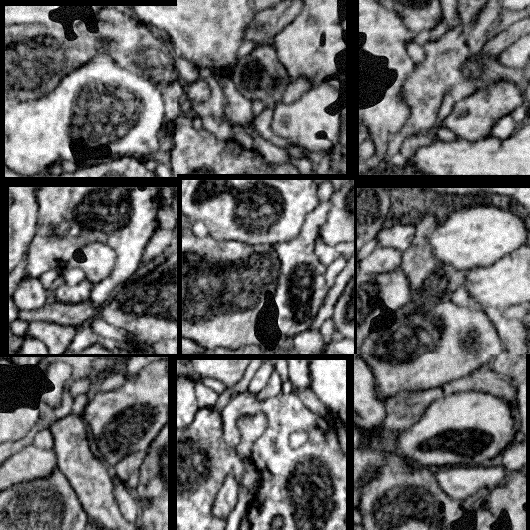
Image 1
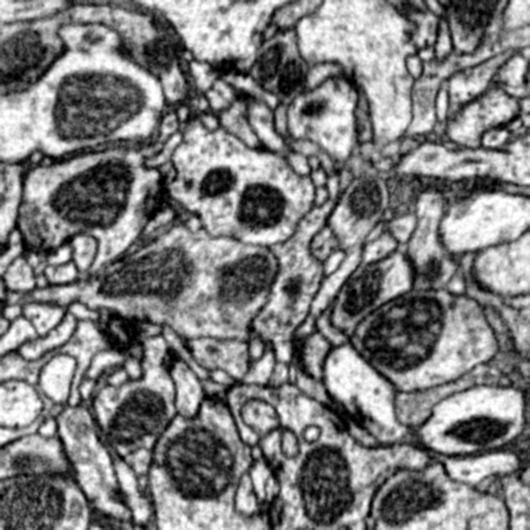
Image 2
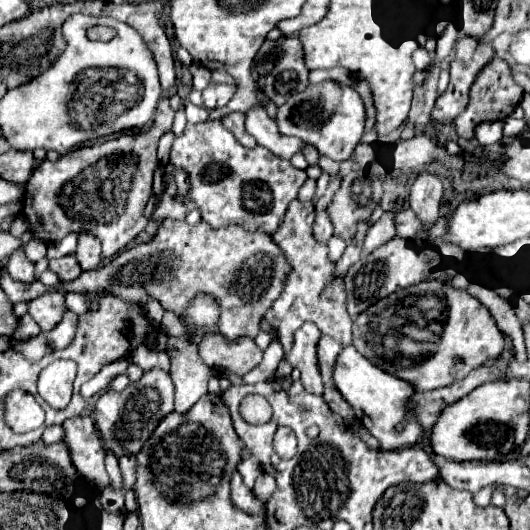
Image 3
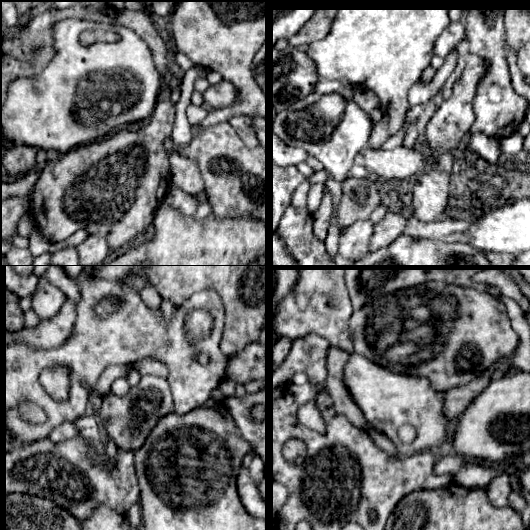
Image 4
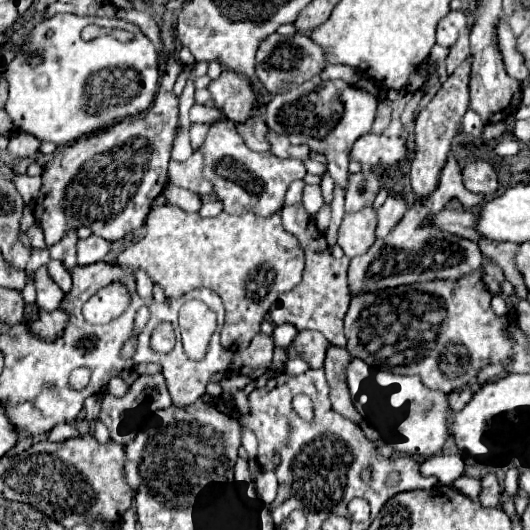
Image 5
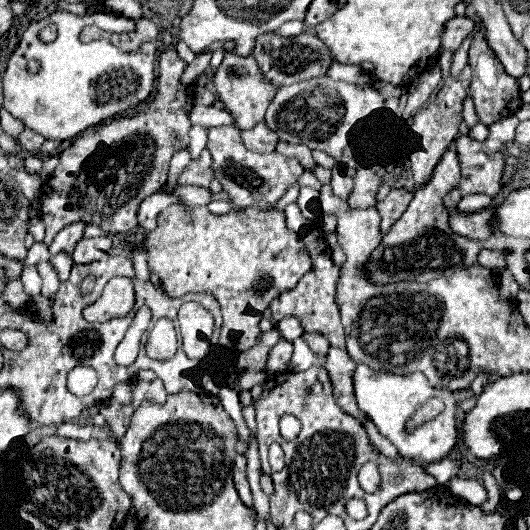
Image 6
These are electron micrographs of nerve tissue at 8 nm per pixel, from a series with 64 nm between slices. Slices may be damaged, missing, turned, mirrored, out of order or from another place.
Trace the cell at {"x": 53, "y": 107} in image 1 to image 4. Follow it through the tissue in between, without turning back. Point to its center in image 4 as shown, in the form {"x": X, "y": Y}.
{"x": 89, "y": 90}

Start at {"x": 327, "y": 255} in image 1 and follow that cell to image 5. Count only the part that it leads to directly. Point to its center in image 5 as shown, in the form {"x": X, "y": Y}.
{"x": 324, "y": 215}

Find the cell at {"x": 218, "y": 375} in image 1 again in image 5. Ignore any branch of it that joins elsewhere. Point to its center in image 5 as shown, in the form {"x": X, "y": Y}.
{"x": 256, "y": 360}

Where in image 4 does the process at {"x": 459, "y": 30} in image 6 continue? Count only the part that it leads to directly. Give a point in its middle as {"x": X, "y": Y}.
{"x": 450, "y": 39}

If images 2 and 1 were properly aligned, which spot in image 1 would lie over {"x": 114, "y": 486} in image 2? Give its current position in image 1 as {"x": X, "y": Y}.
{"x": 106, "y": 493}

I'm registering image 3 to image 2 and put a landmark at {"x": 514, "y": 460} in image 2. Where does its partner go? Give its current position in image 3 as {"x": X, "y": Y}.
{"x": 515, "y": 469}

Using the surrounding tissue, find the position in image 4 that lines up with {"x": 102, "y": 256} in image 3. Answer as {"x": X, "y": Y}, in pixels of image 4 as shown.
{"x": 104, "y": 257}

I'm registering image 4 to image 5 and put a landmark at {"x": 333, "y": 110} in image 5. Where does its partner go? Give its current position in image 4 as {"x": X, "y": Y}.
{"x": 333, "y": 121}

